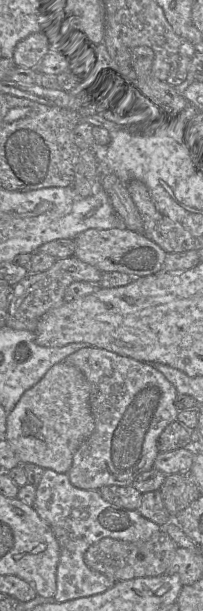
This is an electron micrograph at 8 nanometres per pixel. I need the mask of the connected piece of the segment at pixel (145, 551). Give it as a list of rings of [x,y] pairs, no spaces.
[[[162,527],[150,539],[140,543],[103,538],[88,548],[84,561],[89,568],[102,573],[115,583],[139,577],[156,577],[166,573],[177,547]]]

